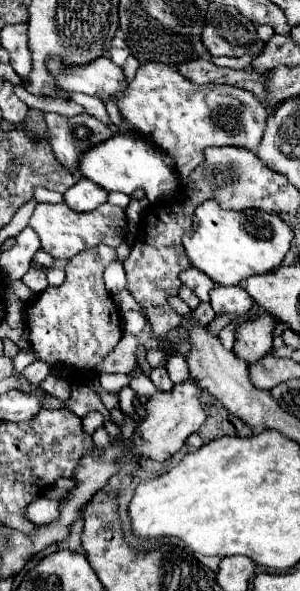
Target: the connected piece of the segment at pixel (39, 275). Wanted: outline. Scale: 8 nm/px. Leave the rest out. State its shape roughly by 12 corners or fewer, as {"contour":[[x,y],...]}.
{"contour":[[28,269],[22,277],[34,293],[48,287],[46,273],[42,269]]}

